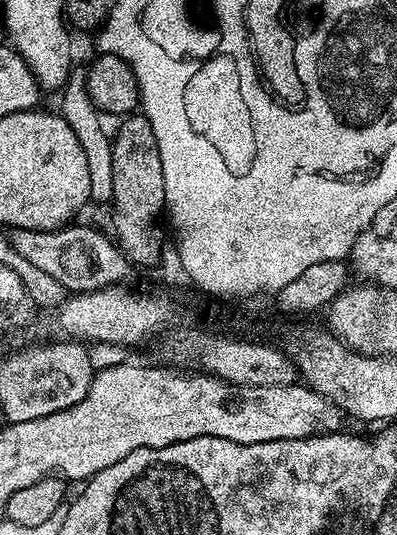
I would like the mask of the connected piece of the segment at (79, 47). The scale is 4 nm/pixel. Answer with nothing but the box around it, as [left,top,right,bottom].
[60,27,114,205]

